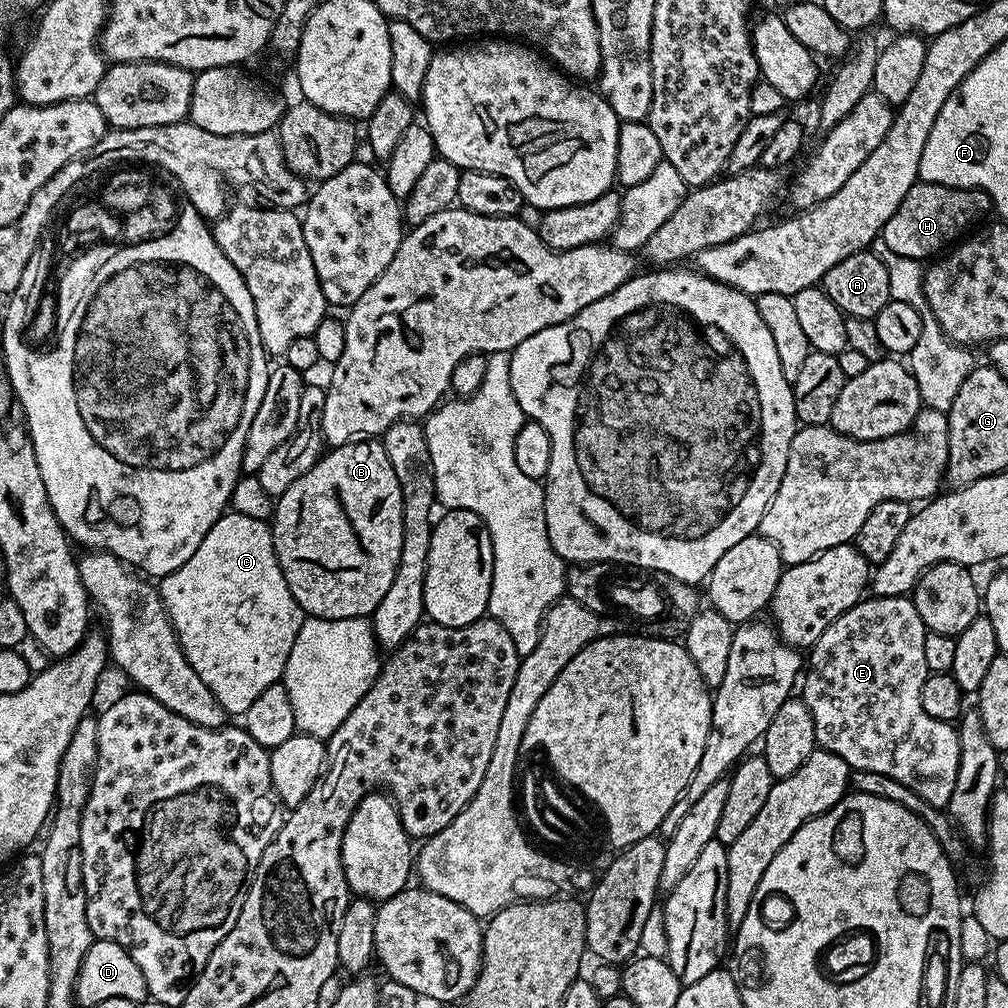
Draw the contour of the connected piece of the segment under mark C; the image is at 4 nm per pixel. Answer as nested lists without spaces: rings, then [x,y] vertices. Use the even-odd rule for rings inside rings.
[[[225,511],[218,522],[210,526],[206,538],[202,538],[202,546],[198,546],[178,570],[159,581],[158,591],[190,666],[194,666],[198,678],[210,686],[225,713],[242,714],[250,710],[254,698],[283,677],[286,658],[290,658],[290,649],[294,647],[294,638],[298,638],[306,614],[290,594],[290,586],[286,586],[268,520]]]

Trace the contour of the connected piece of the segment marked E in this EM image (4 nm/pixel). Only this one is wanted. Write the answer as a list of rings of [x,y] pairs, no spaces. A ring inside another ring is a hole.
[[[872,596],[846,610],[846,614],[842,614],[842,618],[832,623],[826,630],[826,634],[822,634],[822,638],[818,638],[818,642],[812,645],[806,656],[806,671],[802,676],[802,688],[804,684],[802,698],[814,718],[816,743],[823,751],[838,754],[838,758],[842,758],[849,769],[874,770],[875,773],[894,778],[896,782],[901,782],[908,789],[914,790],[928,804],[942,810],[947,807],[958,774],[958,736],[953,723],[932,718],[930,714],[926,714],[926,710],[922,710],[922,686],[929,674],[926,666],[926,629],[922,618],[918,618],[918,610],[914,602],[908,596]]]

